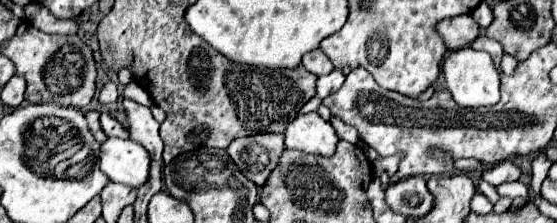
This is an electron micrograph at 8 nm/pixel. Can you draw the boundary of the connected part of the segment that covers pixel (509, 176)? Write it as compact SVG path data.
M501 161L501 163L493 165L491 169L485 169L481 173L481 177L483 177L483 181L497 187L497 185L501 185L505 181L517 181L521 177L521 169L511 161Z

